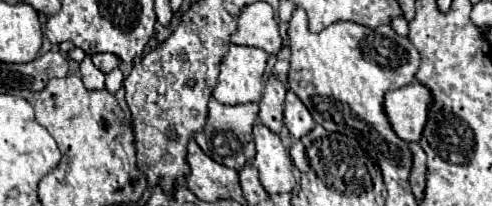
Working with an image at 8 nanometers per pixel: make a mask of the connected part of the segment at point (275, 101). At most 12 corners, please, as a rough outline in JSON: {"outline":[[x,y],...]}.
{"outline":[[269,76],[259,120],[277,134],[283,130],[287,86]]}

